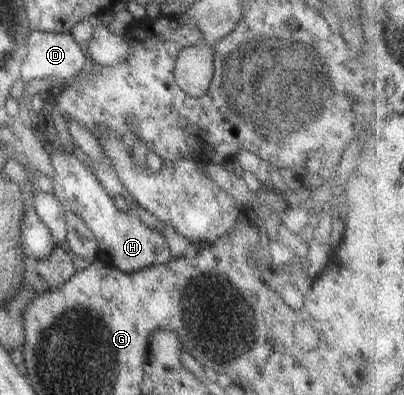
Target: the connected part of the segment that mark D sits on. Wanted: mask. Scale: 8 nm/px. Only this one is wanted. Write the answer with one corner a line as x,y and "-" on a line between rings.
32,30
26,36
23,61
21,61
21,74
19,83
26,84
33,80
69,80
75,72
79,72
86,62
81,48
70,33
48,33

